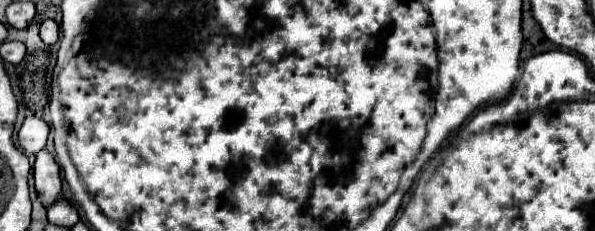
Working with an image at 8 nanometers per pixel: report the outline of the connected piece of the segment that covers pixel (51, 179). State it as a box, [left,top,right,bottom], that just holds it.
[35,151,61,207]

